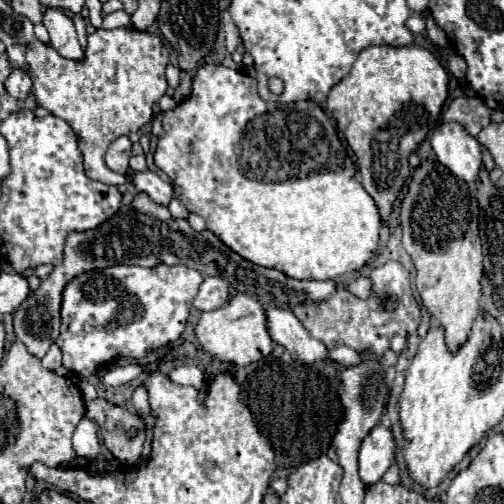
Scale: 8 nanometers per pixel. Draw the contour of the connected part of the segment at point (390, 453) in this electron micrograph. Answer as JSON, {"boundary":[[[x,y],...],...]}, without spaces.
{"boundary":[[[376,424],[370,434],[362,440],[358,462],[360,462],[360,478],[366,486],[376,484],[384,472],[394,462],[396,454],[396,440],[390,428]]]}

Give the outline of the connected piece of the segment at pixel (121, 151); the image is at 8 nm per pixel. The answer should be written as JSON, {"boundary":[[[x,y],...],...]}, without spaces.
{"boundary":[[[120,136],[110,144],[106,152],[106,166],[118,174],[126,174],[130,156],[132,156],[132,142],[128,136]]]}

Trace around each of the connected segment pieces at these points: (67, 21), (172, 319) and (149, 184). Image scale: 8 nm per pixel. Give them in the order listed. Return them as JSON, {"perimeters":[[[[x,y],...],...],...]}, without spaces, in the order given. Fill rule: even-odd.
{"perimeters":[[[[48,8],[44,12],[44,26],[50,34],[50,44],[64,56],[72,60],[80,60],[84,56],[82,46],[76,38],[76,28],[72,18],[68,18],[60,8]]],[[[116,264],[72,278],[62,292],[62,326],[56,338],[64,356],[62,364],[78,376],[90,376],[100,364],[116,356],[140,360],[148,352],[178,340],[202,280],[202,272],[166,264],[156,268]]],[[[136,172],[134,174],[134,186],[140,192],[146,192],[158,204],[168,204],[174,196],[172,186],[154,172]]]]}

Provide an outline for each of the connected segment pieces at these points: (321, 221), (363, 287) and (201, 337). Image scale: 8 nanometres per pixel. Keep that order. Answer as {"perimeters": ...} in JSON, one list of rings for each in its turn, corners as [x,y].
{"perimeters":[[[[204,64],[196,70],[194,80],[192,80],[192,94],[180,102],[176,108],[168,110],[162,114],[162,124],[166,134],[158,140],[158,148],[154,154],[156,166],[166,172],[174,182],[176,182],[176,194],[188,208],[188,212],[200,214],[206,220],[206,226],[210,232],[214,232],[230,250],[240,254],[242,258],[266,266],[266,268],[276,268],[284,272],[290,278],[298,280],[334,280],[344,274],[352,274],[362,270],[368,260],[376,254],[378,242],[380,242],[380,212],[376,208],[376,202],[360,182],[356,182],[356,164],[348,156],[346,148],[342,146],[336,128],[332,126],[330,118],[324,114],[324,110],[312,102],[294,102],[294,104],[268,104],[264,102],[258,92],[256,92],[256,80],[250,78],[248,74],[240,74],[238,70],[226,68],[222,64]]],[[[362,274],[362,276],[358,276],[356,280],[352,280],[352,282],[348,284],[348,290],[350,290],[354,296],[358,296],[358,298],[368,298],[368,296],[370,296],[370,280],[368,280],[368,276]]],[[[234,294],[224,306],[212,312],[204,312],[196,326],[196,338],[202,348],[222,362],[230,362],[236,366],[246,366],[250,362],[258,362],[272,352],[272,338],[268,336],[268,322],[264,316],[266,308],[260,300],[248,294]]]]}

